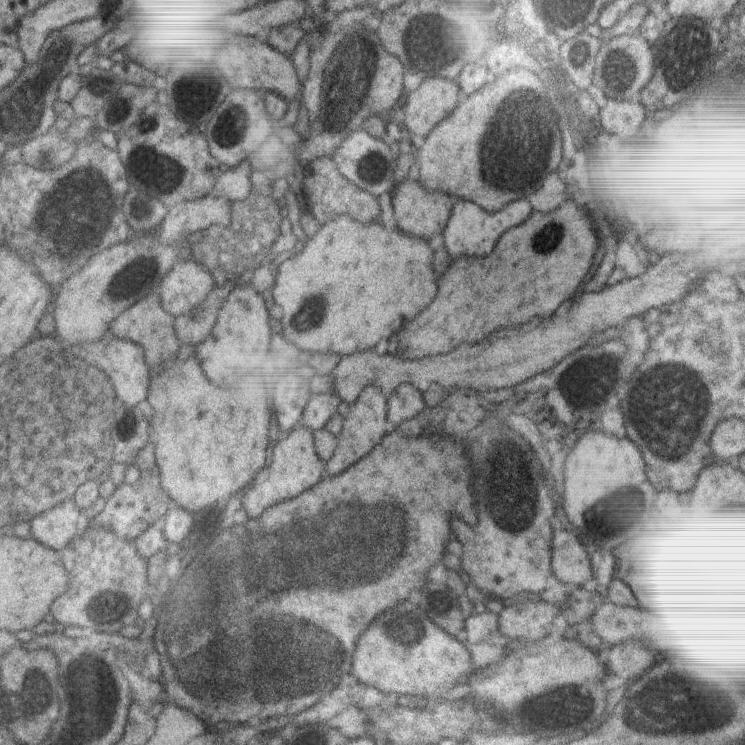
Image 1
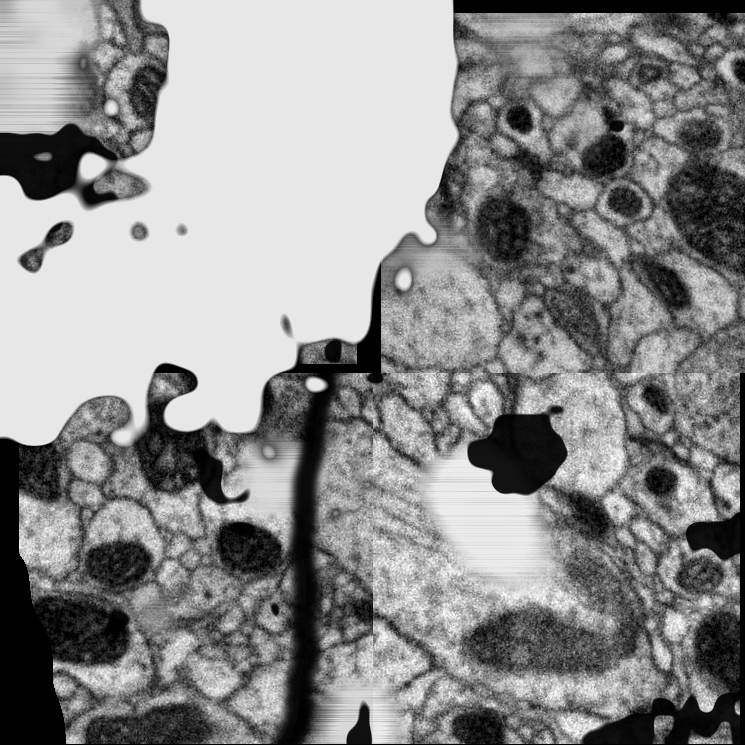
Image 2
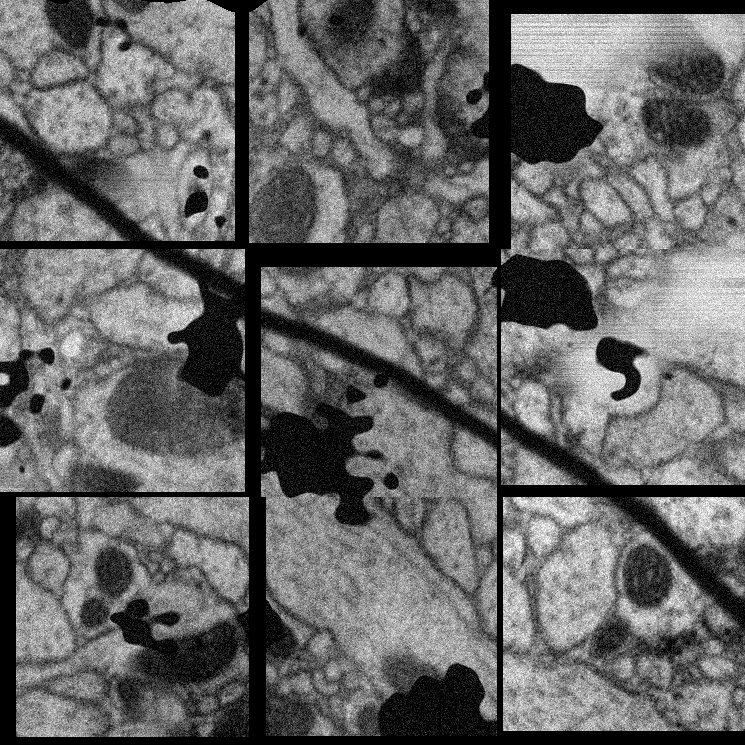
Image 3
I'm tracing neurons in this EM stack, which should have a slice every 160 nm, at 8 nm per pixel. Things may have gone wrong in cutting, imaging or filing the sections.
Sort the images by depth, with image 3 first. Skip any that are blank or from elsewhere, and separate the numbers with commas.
3, 2, 1

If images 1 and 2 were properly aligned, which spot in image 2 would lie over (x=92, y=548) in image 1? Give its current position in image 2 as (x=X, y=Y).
(x=705, y=514)

